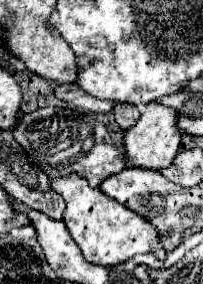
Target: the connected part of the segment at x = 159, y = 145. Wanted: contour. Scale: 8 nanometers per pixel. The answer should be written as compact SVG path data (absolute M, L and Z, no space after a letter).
M156 102L146 104L146 110L140 116L140 120L136 122L136 126L126 130L124 138L122 138L126 166L128 168L144 168L144 170L168 168L180 150L182 134L176 128L176 120L178 120L178 112L174 108L164 108L162 104L156 104Z

